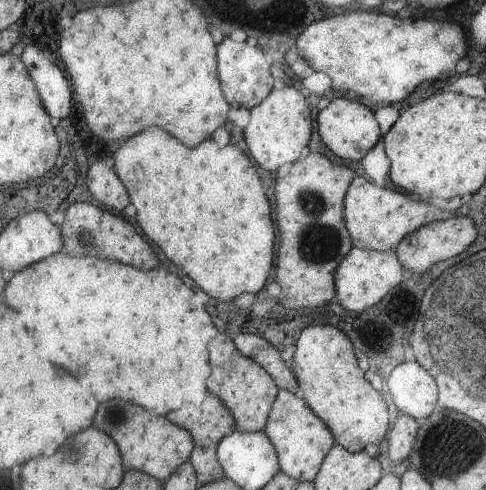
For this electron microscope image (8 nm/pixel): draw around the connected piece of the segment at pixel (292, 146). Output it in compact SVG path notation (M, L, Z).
M294 87L272 91L253 108L249 124L243 129L249 154L263 170L275 171L282 164L292 164L299 158L300 149L307 146L311 130L309 108L303 95Z

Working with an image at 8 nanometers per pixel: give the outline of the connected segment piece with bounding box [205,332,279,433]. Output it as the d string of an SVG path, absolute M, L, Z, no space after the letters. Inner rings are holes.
M217 333L207 343L210 373L205 381L209 393L213 393L229 409L239 432L263 431L266 420L278 393L275 381L254 360L243 356L234 347L227 333Z

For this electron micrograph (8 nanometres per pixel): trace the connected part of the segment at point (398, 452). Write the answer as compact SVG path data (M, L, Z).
M400 413L393 426L391 426L391 430L386 436L387 454L391 462L401 462L409 454L409 450L413 446L413 440L415 440L415 432L417 432L415 420L408 414Z

